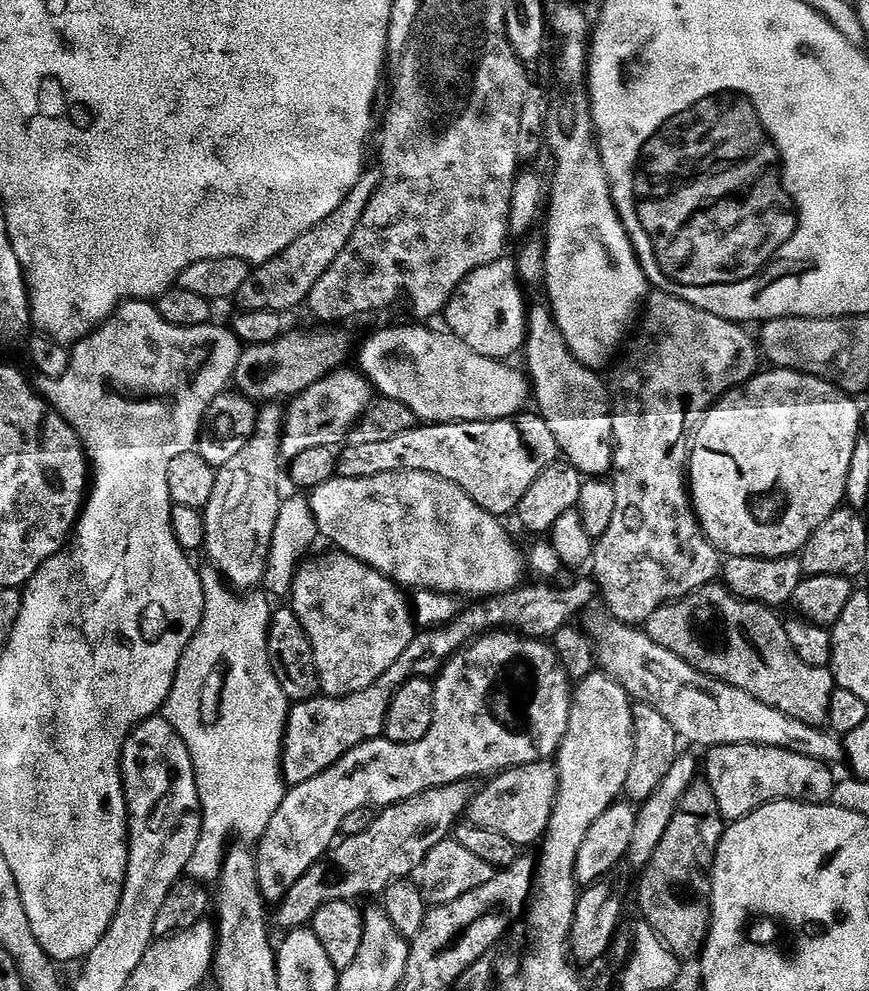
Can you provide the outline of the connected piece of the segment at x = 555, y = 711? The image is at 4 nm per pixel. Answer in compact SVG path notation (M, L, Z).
M516 634L483 636L457 652L440 671L434 684L434 722L430 726L430 734L426 734L422 742L392 744L383 738L371 740L350 750L350 754L330 766L330 770L301 784L291 785L285 791L282 806L278 806L278 814L270 818L266 834L254 848L258 886L265 901L273 906L284 901L296 883L312 867L321 863L327 852L329 855L341 835L344 819L367 804L377 804L377 809L383 810L389 804L401 804L406 798L414 798L414 794L422 794L450 782L468 782L471 776L488 778L509 768L555 757L566 732L572 705L570 680L556 662L558 664L557 655L544 640L529 640Z

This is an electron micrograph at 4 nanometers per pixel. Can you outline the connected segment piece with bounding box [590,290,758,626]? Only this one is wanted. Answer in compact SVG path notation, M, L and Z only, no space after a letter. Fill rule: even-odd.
M659 290L649 291L646 303L642 308L642 319L638 324L638 331L631 337L630 343L623 349L622 355L611 365L610 373L612 377L607 377L606 387L610 393L610 403L612 406L612 439L616 449L614 461L614 472L616 480L611 481L614 490L614 516L610 518L610 526L606 529L606 534L602 534L600 540L595 541L592 549L592 559L590 569L592 576L596 579L596 584L600 587L600 596L604 599L604 604L608 607L607 615L614 620L620 620L623 624L633 626L643 626L663 604L671 604L674 600L680 600L683 596L691 596L693 592L698 592L709 587L712 579L719 577L722 572L721 553L709 542L699 521L692 511L690 501L690 489L686 483L686 469L688 467L688 454L690 451L689 433L684 433L684 415L687 412L697 412L703 414L727 392L734 388L739 388L746 381L757 375L756 354L758 356L757 341L748 337L747 327L741 326L737 321L722 318L714 310L707 307L699 308L682 298L672 296L668 292Z

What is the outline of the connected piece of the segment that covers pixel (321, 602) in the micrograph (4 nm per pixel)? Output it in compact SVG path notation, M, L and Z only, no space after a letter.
M328 550L321 556L312 554L301 563L292 579L290 607L292 613L302 622L302 630L314 646L314 662L320 675L320 690L326 696L349 696L358 690L366 690L402 655L416 636L418 625L414 619L414 608L404 595L405 589L382 575L358 558L339 550Z

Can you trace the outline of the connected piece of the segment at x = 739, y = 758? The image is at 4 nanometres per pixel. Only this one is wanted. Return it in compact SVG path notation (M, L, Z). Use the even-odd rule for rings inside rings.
M723 744L707 749L705 756L708 757L704 764L702 760L702 776L714 794L716 811L724 822L746 818L754 810L773 804L776 800L827 804L838 783L825 761L792 752L788 748L761 744Z

